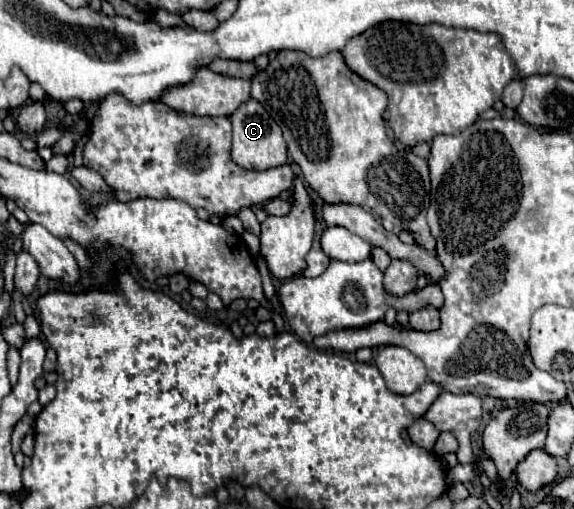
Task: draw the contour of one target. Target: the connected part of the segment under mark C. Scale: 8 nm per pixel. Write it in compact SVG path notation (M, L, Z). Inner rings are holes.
M249 100L249 102L241 104L233 112L231 122L233 122L231 156L233 156L235 164L239 164L241 168L247 168L247 170L269 170L275 166L283 166L287 162L287 144L281 136L281 128L257 100Z

